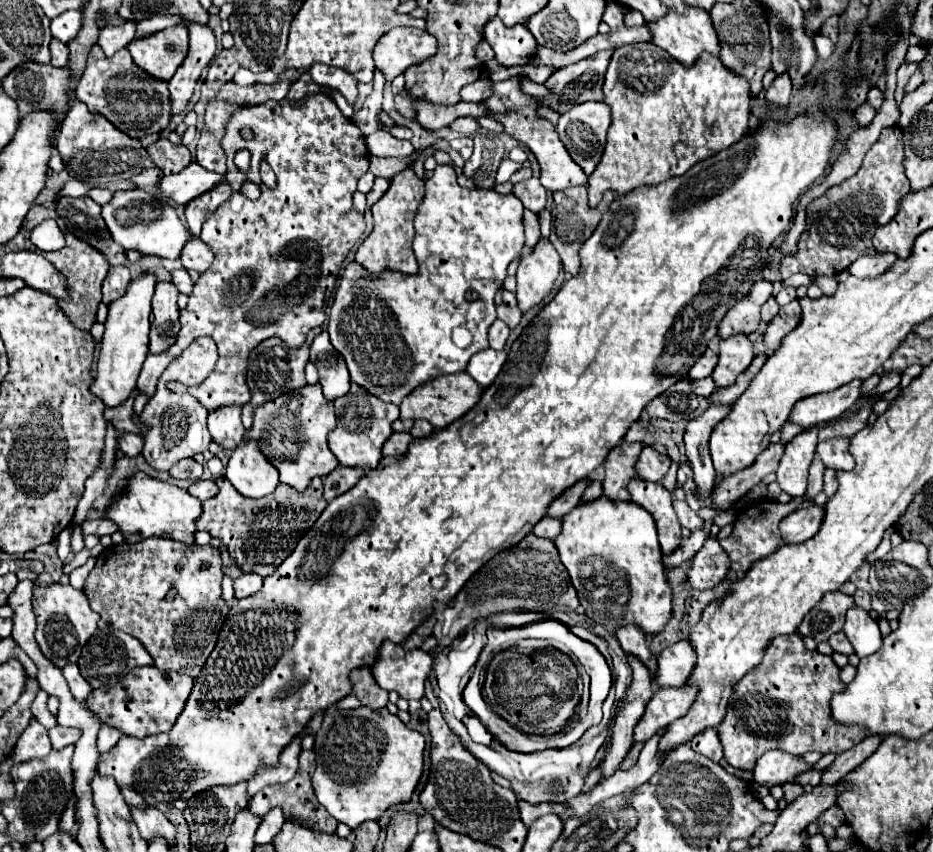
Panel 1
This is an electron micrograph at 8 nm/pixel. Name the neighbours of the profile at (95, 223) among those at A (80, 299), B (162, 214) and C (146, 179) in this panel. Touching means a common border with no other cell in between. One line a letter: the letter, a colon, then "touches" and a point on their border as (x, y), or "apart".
A: touches (89, 245)
B: touches (110, 232)
C: apart

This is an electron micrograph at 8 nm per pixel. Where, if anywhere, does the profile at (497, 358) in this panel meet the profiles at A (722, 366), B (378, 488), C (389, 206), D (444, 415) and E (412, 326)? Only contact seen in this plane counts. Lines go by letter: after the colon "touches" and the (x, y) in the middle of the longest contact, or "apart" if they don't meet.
A: apart
B: touches (498, 374)
C: apart
D: touches (474, 379)
E: touches (473, 355)

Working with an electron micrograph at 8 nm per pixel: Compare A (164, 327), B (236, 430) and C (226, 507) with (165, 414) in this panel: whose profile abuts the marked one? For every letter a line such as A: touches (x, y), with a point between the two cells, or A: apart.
A: apart
B: touches (207, 429)
C: apart

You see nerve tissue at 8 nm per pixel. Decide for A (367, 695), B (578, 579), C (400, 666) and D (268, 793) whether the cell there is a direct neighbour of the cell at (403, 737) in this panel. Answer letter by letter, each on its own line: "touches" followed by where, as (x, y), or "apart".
A: touches (373, 709)
B: apart
C: apart
D: touches (314, 792)

